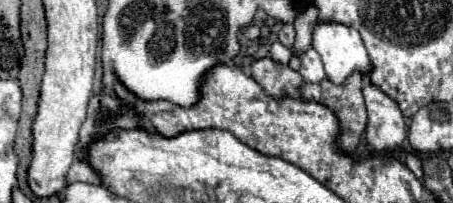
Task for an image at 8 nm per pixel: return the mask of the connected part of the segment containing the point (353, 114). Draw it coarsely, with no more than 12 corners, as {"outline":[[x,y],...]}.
{"outline":[[363,74],[343,84],[303,84],[301,98],[329,106],[341,124],[337,146],[353,154],[367,126]]}

